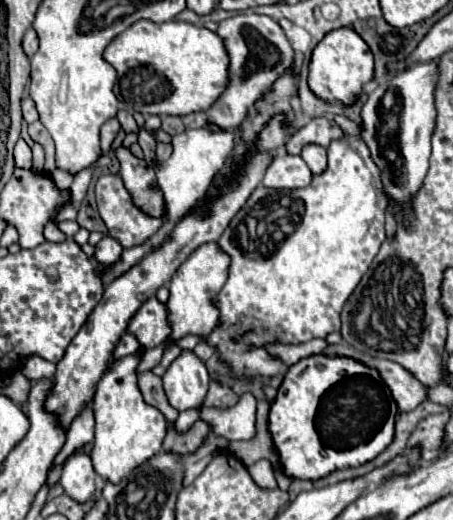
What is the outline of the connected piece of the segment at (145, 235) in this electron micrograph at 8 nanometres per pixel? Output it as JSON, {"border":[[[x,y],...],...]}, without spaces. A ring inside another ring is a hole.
{"border":[[[102,176],[98,180],[96,202],[110,236],[116,238],[124,248],[142,244],[166,222],[166,216],[160,220],[148,220],[148,216],[144,216],[144,212],[132,204],[120,176]]]}

